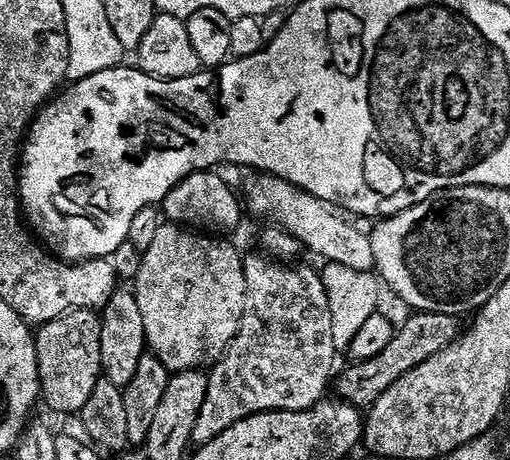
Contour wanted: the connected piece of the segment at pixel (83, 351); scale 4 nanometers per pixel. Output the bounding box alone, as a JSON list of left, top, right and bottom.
[34,309,103,414]

